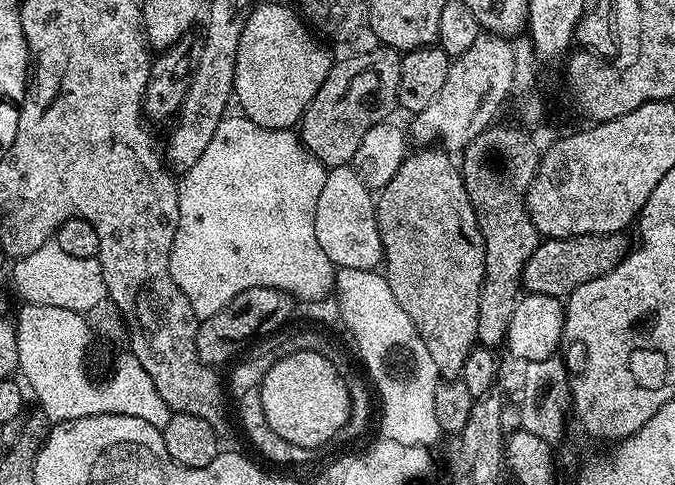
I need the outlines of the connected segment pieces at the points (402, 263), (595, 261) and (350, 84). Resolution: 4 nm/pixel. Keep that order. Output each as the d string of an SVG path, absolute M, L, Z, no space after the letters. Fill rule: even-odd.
M424 146L416 151L420 152L413 151L404 157L401 168L375 197L383 248L382 272L388 277L394 298L398 298L398 306L410 314L410 322L414 322L422 342L426 342L437 373L444 378L456 378L466 362L466 354L478 344L478 298L484 277L482 230L457 161L455 164L447 151L436 146Z
M611 232L609 236L571 236L565 240L545 239L530 254L524 267L522 288L525 293L566 298L582 282L590 282L618 266L623 256L628 255L630 243L627 235Z
M381 46L370 54L352 54L349 57L352 72L338 77L336 85L328 82L318 90L298 123L301 144L328 170L351 165L363 135L375 123L387 121L392 116L392 107L395 109L398 104L396 95L401 53L394 48ZM324 103L328 103L328 112L323 112Z

